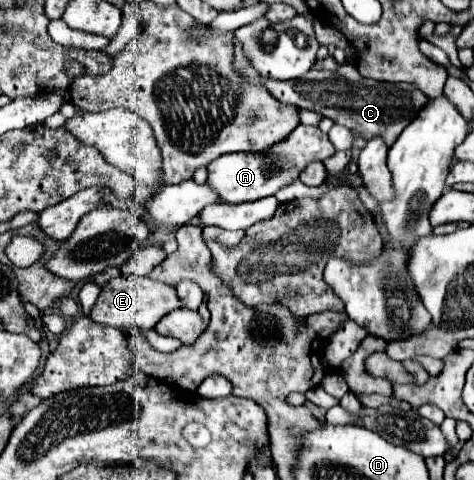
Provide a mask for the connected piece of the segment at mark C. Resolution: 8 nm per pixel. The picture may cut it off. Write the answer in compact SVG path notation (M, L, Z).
M340 64L336 72L306 72L300 80L264 80L266 90L282 104L296 104L304 110L314 110L334 124L346 126L364 140L382 138L392 146L400 132L414 120L418 110L426 104L426 96L412 84L388 84L366 80L358 74L356 66Z

